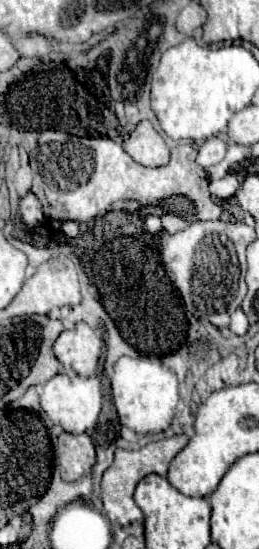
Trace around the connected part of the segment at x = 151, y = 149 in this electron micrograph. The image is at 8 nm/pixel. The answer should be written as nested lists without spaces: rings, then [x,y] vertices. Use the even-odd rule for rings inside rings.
[[[144,120],[136,126],[136,130],[124,140],[124,150],[142,166],[166,166],[170,160],[170,152],[162,136],[154,130],[154,126]]]

